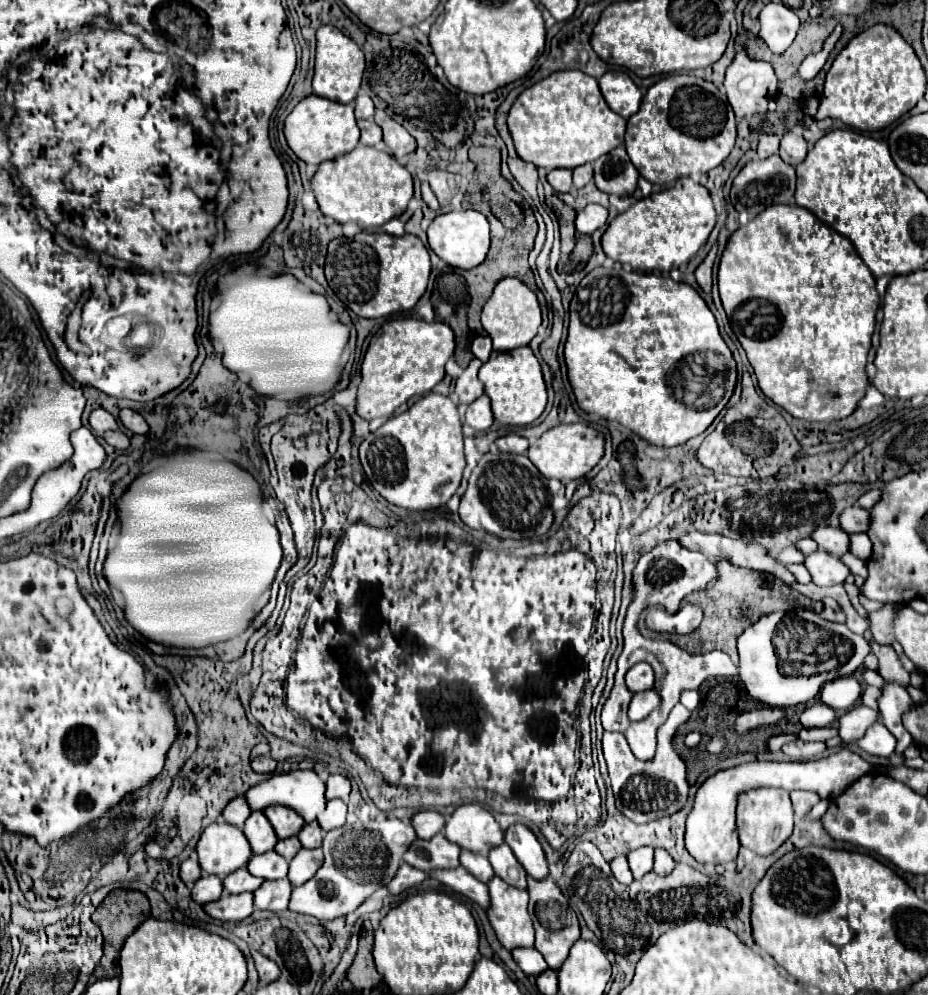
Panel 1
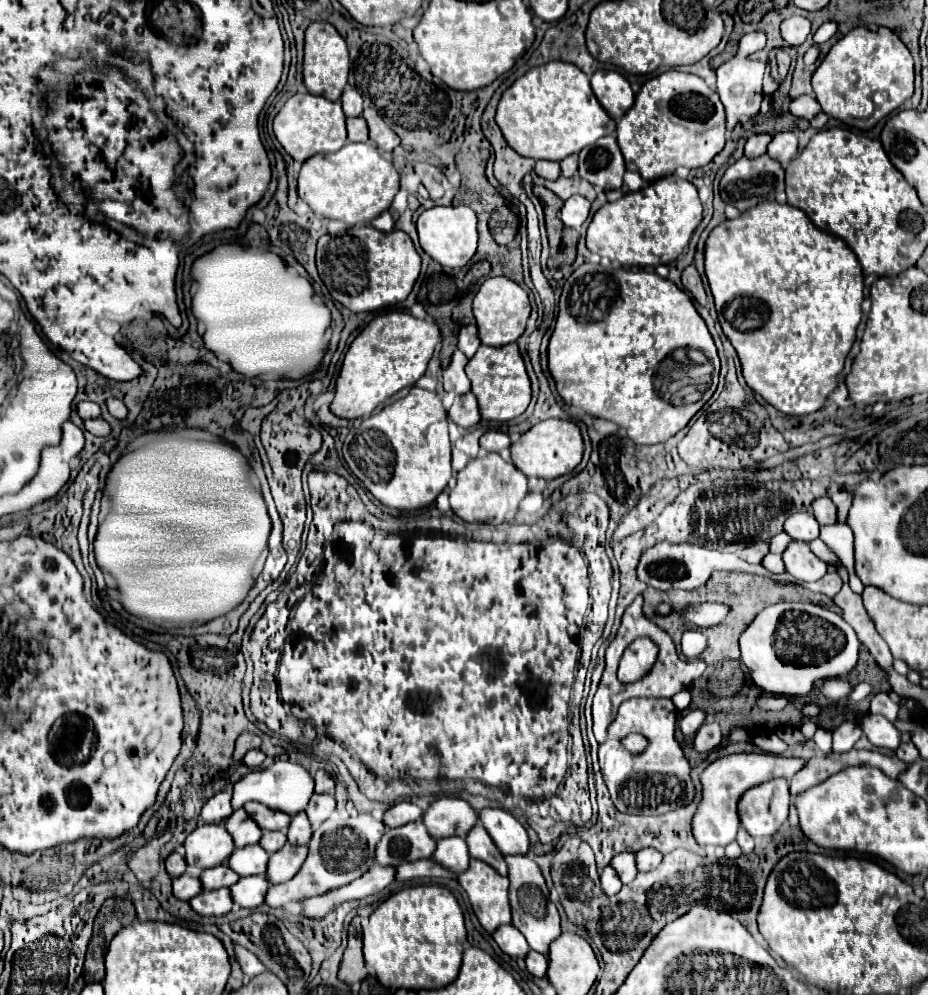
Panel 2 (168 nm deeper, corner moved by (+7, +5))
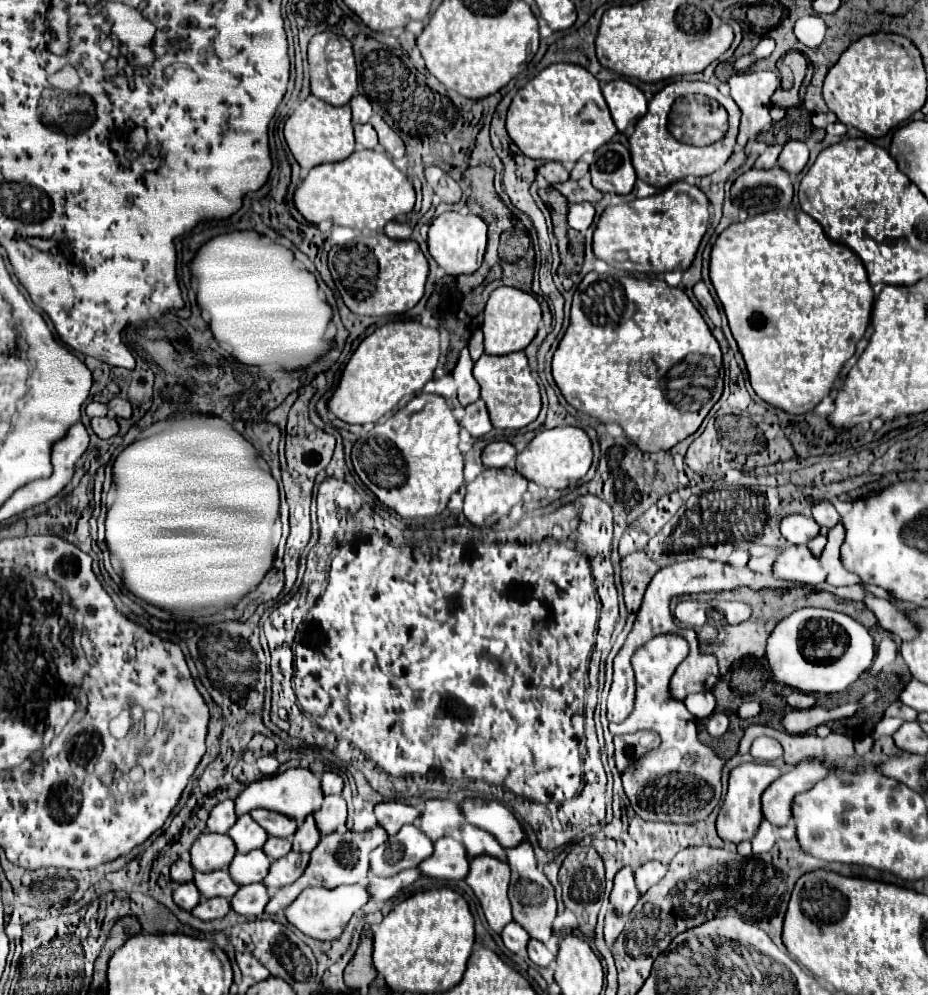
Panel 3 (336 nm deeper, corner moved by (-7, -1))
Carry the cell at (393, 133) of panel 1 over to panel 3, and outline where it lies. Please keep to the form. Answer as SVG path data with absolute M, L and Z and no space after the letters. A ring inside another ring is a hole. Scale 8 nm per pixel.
M372 115L370 117L370 125L376 129L376 133L378 133L378 141L380 141L380 145L386 149L386 153L388 155L392 155L392 157L404 157L404 143L402 143L402 139L382 121L382 117L380 115Z

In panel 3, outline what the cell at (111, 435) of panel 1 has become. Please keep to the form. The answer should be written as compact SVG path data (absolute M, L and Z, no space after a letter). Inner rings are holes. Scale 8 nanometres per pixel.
M102 417L102 419L92 419L90 421L92 431L100 437L100 439L110 439L112 435L118 433L118 423L112 417Z

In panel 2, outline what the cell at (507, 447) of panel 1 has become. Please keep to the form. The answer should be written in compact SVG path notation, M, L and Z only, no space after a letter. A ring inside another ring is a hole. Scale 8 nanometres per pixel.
M490 429L480 437L480 447L486 451L502 451L506 447L510 447L510 437L508 433L500 431L500 429Z

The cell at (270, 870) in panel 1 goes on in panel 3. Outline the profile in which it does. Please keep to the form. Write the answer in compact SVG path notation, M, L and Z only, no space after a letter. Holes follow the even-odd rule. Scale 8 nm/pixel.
M254 849L246 855L236 853L234 861L228 867L230 877L238 885L248 885L248 883L260 883L270 867L270 859L264 855L262 849Z

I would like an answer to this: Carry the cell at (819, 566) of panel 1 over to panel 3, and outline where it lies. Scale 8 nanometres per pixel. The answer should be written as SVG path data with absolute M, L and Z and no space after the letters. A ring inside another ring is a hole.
M790 545L774 561L772 573L776 579L794 581L802 585L818 585L826 581L826 573L818 563L818 557L810 553L806 545Z

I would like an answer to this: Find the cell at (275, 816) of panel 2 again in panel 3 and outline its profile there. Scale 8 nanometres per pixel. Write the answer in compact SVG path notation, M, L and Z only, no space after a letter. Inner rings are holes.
M254 809L252 813L252 819L264 827L264 831L272 837L292 837L294 831L296 831L296 821L286 817L286 815L280 815L276 811L266 811L266 809Z

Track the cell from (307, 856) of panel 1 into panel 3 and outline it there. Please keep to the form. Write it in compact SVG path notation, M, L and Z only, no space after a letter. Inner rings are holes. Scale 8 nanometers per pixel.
M290 851L286 857L274 861L270 865L270 873L264 877L264 885L266 889L270 891L276 891L280 887L286 887L290 883L294 883L306 869L310 861L310 855L308 853L296 853L296 851Z

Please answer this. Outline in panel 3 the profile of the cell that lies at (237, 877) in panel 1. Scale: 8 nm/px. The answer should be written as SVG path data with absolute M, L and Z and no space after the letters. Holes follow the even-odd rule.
M210 871L210 873L194 873L194 885L198 887L202 897L226 897L230 899L238 885L230 879L230 875L222 871Z

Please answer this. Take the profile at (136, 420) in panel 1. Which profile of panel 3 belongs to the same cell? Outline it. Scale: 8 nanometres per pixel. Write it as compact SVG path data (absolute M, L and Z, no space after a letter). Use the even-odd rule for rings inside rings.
M110 399L108 401L108 409L116 415L116 417L124 417L124 419L128 419L130 415L132 415L132 407L130 407L130 403L126 401L126 399Z

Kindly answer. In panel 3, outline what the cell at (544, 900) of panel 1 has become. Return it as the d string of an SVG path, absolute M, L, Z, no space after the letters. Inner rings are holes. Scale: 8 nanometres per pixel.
M524 841L524 845L516 845L514 849L506 849L508 865L510 865L510 889L508 897L512 903L512 917L516 923L520 923L530 937L546 943L552 935L552 921L556 917L556 897L554 887L546 879L546 875L538 869L532 845Z

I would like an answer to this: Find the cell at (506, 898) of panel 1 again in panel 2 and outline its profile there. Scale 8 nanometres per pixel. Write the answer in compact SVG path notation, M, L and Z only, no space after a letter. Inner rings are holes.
M472 859L468 871L464 871L458 883L468 893L470 905L480 925L494 933L500 925L512 923L512 907L508 899L508 877L498 875L484 861Z

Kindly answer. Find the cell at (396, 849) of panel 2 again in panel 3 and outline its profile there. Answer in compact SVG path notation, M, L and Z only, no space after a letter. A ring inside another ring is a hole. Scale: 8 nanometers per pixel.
M404 825L370 853L370 871L378 877L392 877L404 869L418 867L432 851L432 841L416 825Z

